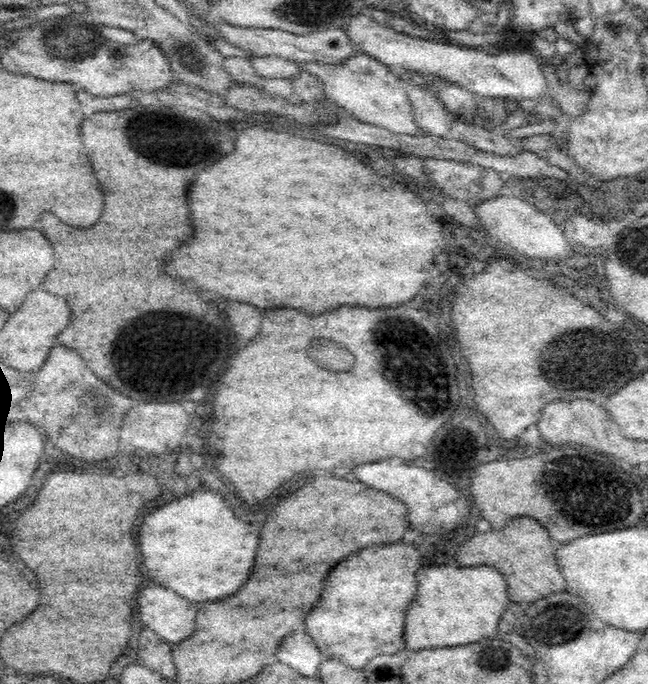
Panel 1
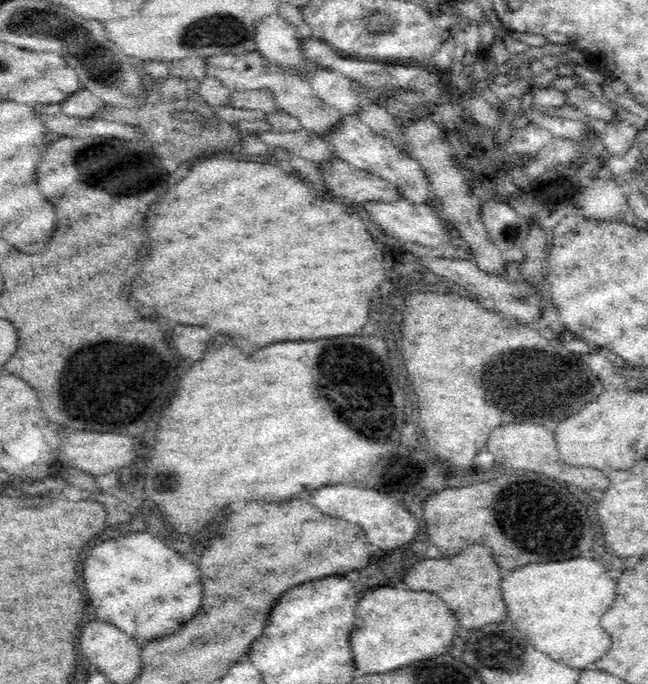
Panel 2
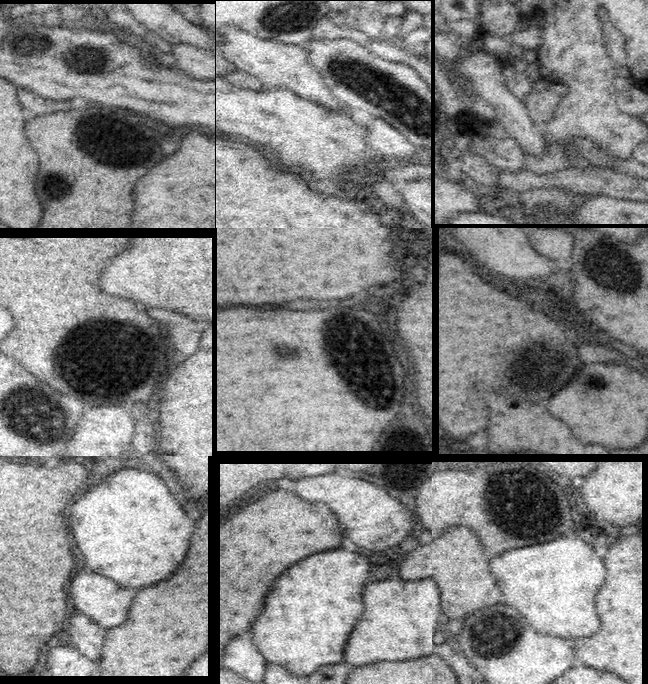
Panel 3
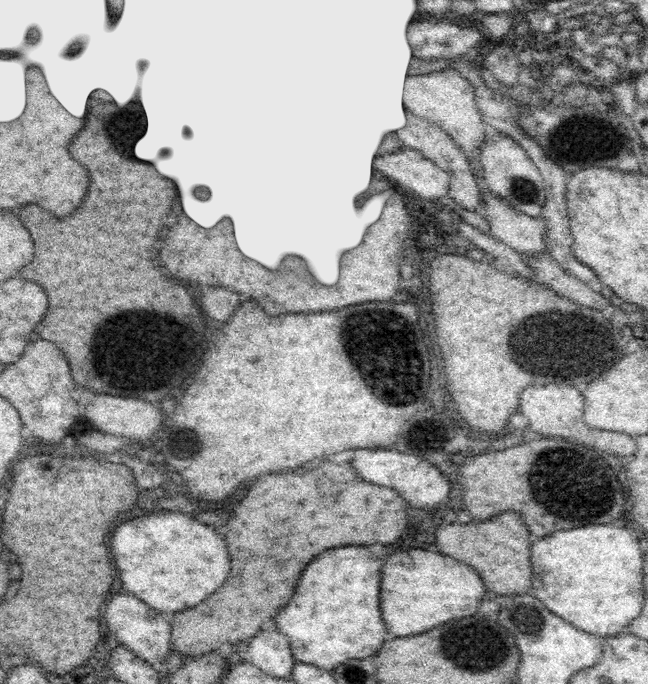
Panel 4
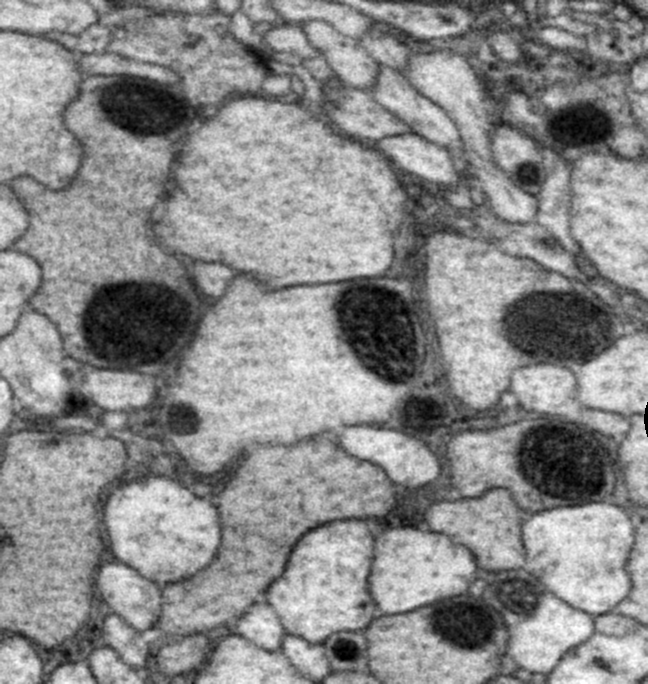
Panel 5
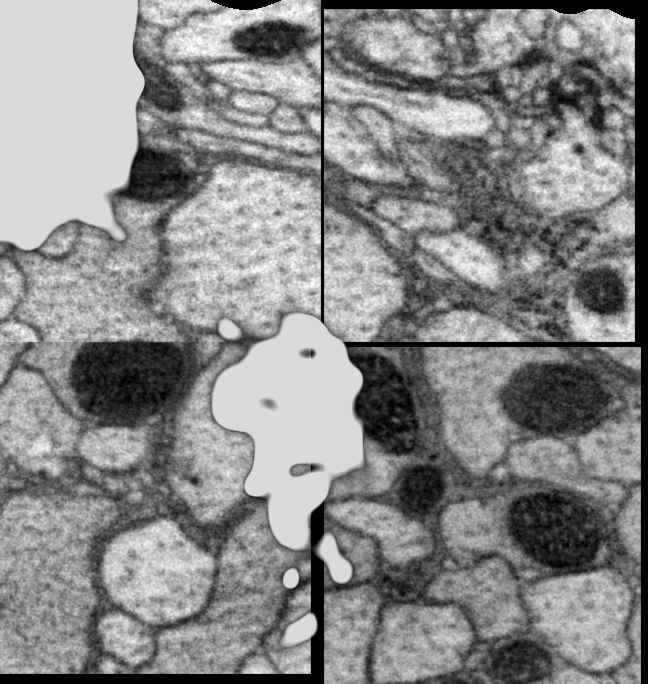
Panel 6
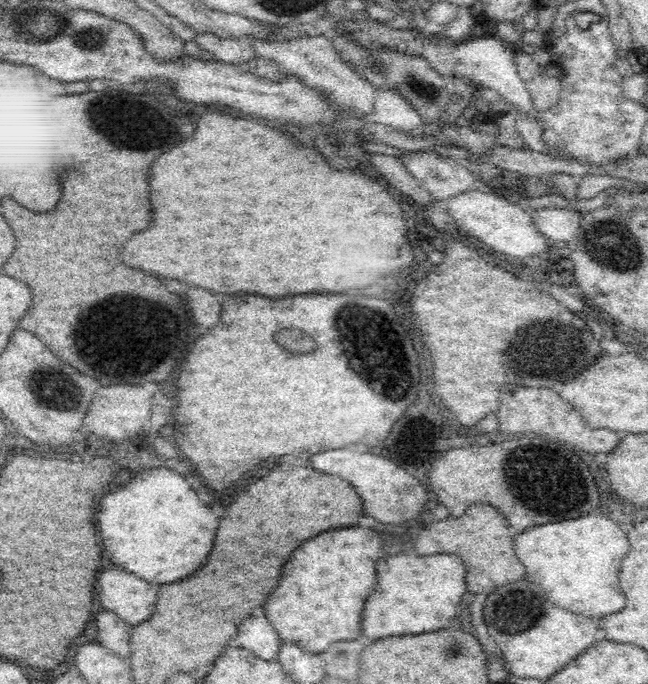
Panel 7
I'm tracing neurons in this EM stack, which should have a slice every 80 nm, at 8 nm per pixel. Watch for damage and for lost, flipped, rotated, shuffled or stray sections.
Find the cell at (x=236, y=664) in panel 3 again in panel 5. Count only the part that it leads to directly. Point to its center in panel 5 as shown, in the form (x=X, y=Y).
(x=261, y=627)

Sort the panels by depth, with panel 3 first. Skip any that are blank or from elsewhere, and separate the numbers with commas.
3, 7, 1, 6, 2, 5, 4

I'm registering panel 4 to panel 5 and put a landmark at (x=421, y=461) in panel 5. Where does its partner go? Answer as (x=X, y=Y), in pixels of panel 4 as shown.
(x=426, y=484)

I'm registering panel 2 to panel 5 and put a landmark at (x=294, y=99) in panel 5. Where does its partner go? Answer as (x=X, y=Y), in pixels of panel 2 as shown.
(x=270, y=160)

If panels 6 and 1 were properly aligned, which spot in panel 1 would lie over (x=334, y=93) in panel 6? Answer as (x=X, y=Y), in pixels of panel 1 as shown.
(x=373, y=52)

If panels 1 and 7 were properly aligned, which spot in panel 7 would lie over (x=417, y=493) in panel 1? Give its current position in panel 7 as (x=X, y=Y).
(x=379, y=481)

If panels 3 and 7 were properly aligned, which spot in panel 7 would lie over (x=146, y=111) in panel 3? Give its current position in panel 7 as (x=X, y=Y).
(x=159, y=91)

